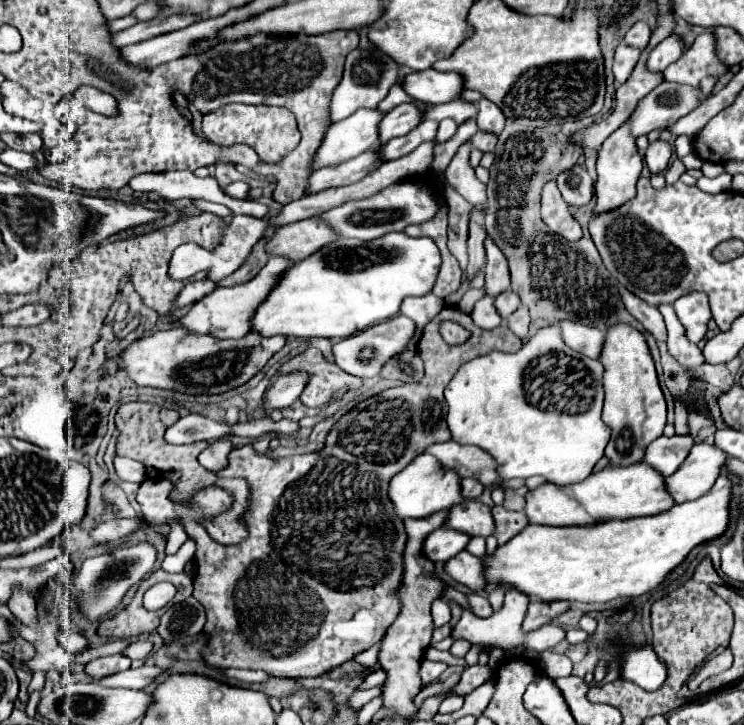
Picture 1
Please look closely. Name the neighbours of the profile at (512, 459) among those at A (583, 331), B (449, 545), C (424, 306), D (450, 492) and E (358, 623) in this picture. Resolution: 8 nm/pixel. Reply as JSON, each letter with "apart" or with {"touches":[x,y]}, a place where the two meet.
{"A":{"touches":[561,335]},"B":"apart","C":"apart","D":"apart","E":{"touches":[457,371]}}

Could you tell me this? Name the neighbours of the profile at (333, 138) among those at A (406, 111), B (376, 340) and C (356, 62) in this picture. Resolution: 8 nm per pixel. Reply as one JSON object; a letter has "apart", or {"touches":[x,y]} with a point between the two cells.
{"A":{"touches":[377,129]},"B":"apart","C":{"touches":[352,114]}}

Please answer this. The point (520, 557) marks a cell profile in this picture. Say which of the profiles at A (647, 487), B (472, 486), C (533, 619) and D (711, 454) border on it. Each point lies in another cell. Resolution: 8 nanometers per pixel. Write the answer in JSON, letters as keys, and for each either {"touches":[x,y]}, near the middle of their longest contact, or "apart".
{"A":{"touches":[601,521]},"B":"apart","C":{"touches":[551,602]},"D":{"touches":[703,495]}}

